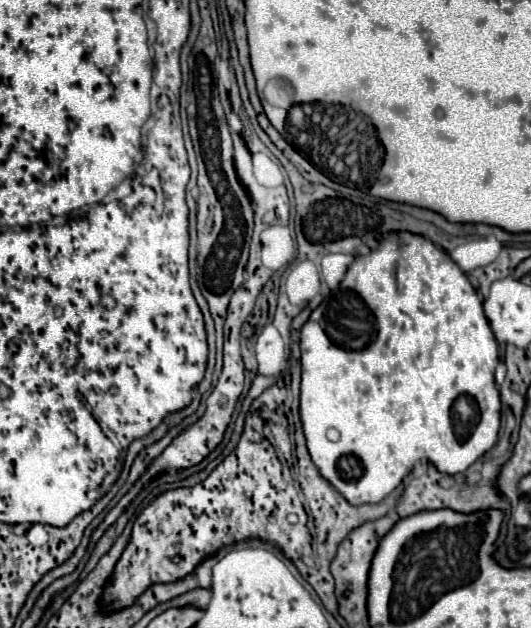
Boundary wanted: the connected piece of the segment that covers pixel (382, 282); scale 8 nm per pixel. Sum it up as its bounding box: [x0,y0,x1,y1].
[299,232,501,504]

